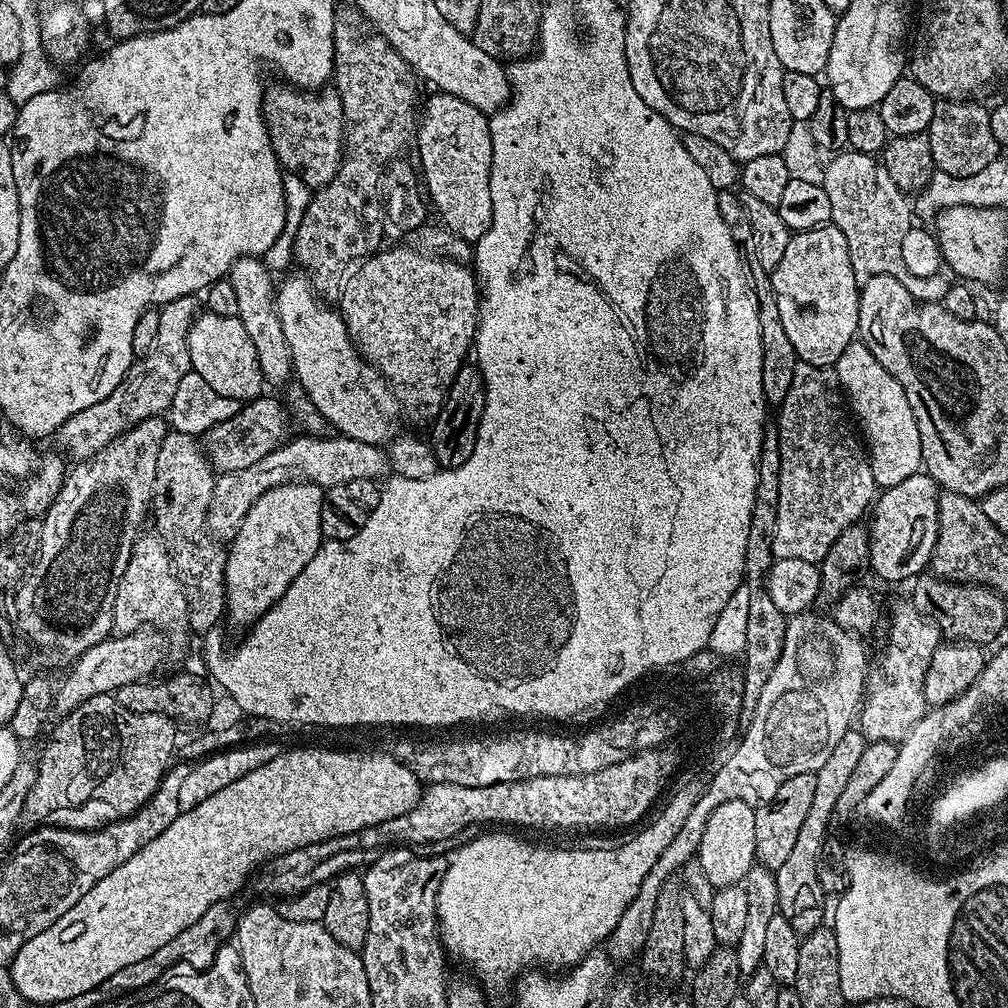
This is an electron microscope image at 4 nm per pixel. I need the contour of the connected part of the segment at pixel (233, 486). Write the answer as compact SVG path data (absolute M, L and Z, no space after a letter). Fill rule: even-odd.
M300 434L297 440L291 440L266 454L266 458L258 458L258 462L253 462L242 470L222 472L216 476L214 494L208 506L208 524L224 520L224 532L220 532L216 540L231 542L236 537L238 526L242 526L242 518L250 514L250 506L254 506L254 502L258 502L258 498L262 498L262 494L266 494L272 488L303 482L317 484L319 488L326 489L334 486L352 486L355 480L379 481L389 475L389 455L383 447L375 444L358 442L354 438L339 434Z

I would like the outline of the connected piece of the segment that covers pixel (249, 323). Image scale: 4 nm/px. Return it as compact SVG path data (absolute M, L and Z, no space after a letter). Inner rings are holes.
M243 256L233 262L226 278L234 286L234 295L238 298L238 316L242 326L246 326L246 334L250 334L250 342L254 342L258 370L261 371L265 385L286 383L293 373L292 355L284 341L280 320L276 317L273 273L268 270L263 259Z

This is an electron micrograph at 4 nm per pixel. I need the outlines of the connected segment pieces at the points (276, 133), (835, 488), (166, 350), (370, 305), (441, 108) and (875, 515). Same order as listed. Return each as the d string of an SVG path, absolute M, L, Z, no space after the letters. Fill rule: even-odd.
M295 86L272 88L263 93L262 111L272 139L272 149L285 173L292 173L308 188L324 188L338 174L344 153L344 115L342 98L335 87L325 86L319 91L304 90Z
M799 363L794 370L790 390L779 404L778 412L782 470L778 478L778 518L772 554L776 560L799 558L801 562L819 565L826 554L830 554L830 546L834 546L838 534L842 534L846 526L857 523L863 517L860 515L864 511L865 515L873 507L878 489L874 482L872 463L868 460L861 437L854 431L835 367L819 368Z
M195 295L171 300L160 308L154 346L150 346L145 356L133 359L122 382L114 386L110 395L102 398L102 402L94 402L94 406L71 416L54 434L54 440L68 448L67 455L72 455L73 461L89 460L91 456L98 454L98 450L110 446L110 442L114 442L138 422L167 413L168 407L174 402L174 394L178 391L178 382L182 382L182 378L186 378L186 374L192 371L188 331L197 315L198 300Z
M404 246L388 247L392 248L377 250L355 265L340 290L338 311L352 345L371 367L373 364L384 375L405 418L412 424L427 425L442 410L445 391L450 382L454 382L454 374L458 374L460 367L469 359L480 319L478 281L469 265L456 264L427 251L400 248Z
M439 90L431 94L433 96L428 100L428 113L421 124L419 121L414 132L415 159L422 177L422 188L434 212L436 207L440 215L439 223L449 228L458 238L475 242L486 235L492 221L492 135L488 125L489 117L482 110L470 106L470 102L462 102L462 98L454 94Z
M916 472L906 482L890 486L879 493L871 509L868 537L870 538L870 569L884 580L908 580L921 575L931 565L934 546L938 542L938 498L942 489L933 476Z

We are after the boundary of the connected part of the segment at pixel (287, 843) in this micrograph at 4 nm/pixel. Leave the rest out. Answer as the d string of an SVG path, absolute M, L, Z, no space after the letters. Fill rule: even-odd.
M289 747L278 754L276 758L270 759L265 765L250 770L248 774L243 774L237 781L218 790L205 801L199 802L188 812L181 812L174 818L174 822L170 822L170 826L166 826L166 830L162 830L162 834L158 834L158 838L154 838L154 842L146 842L146 846L142 846L142 850L138 850L138 854L134 854L134 858L126 858L126 862L122 862L122 866L118 866L118 870L110 870L110 874L106 874L106 878L102 878L102 882L95 884L89 892L82 894L82 898L78 898L78 902L74 902L74 906L70 906L70 910L66 910L66 914L62 914L62 918L58 918L50 927L42 930L42 934L34 934L34 938L30 938L30 942L26 942L20 947L10 965L13 987L17 992L27 994L31 999L34 999L39 1006L56 1003L59 1005L69 997L76 996L77 993L85 994L86 991L92 991L114 974L121 972L126 966L134 966L134 962L142 962L142 958L150 958L150 954L154 954L154 950L166 946L166 942L170 942L170 938L174 938L176 932L180 932L180 928L184 928L184 924L192 924L192 920L196 920L196 916L200 916L200 912L204 912L204 908L208 908L208 904L212 904L212 900L220 900L220 896L228 896L228 892L232 892L232 888L236 888L236 884L240 884L240 880L244 880L244 872L248 872L248 868L252 868L252 864L256 864L256 860L264 860L264 856L272 856L272 852L281 852L285 857L290 851L320 843L320 836L333 838L334 836L352 835L366 827L406 814L422 799L422 781L408 768L407 764L396 760L387 751L384 752L339 752L336 748L290 749Z

